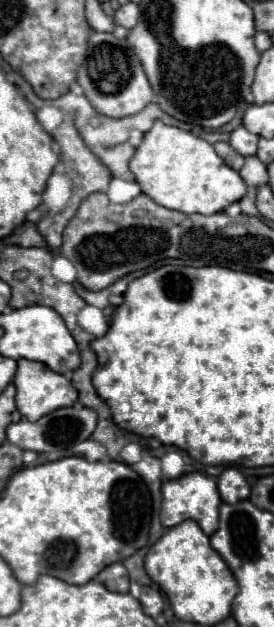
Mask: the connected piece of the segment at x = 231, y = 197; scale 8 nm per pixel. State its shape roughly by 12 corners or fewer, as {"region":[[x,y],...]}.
{"region":[[156,121],[130,161],[144,195],[220,213],[248,189],[208,141]]}

